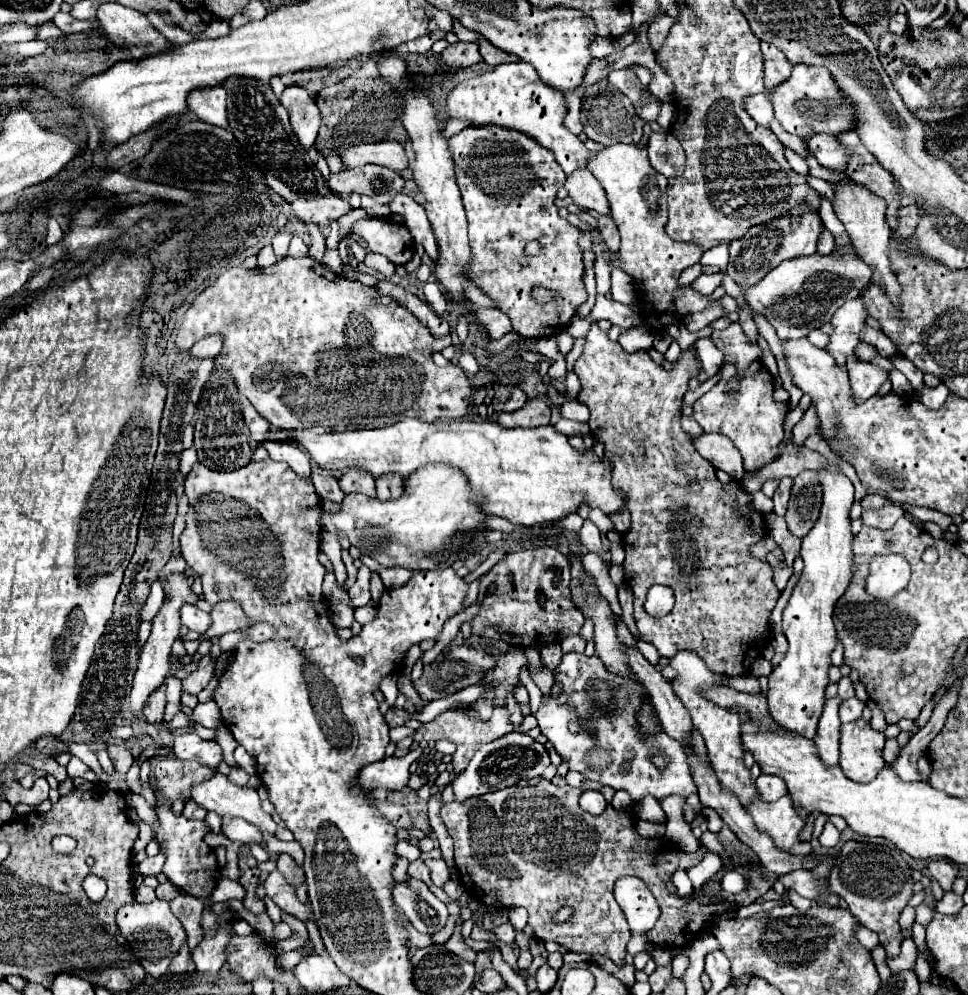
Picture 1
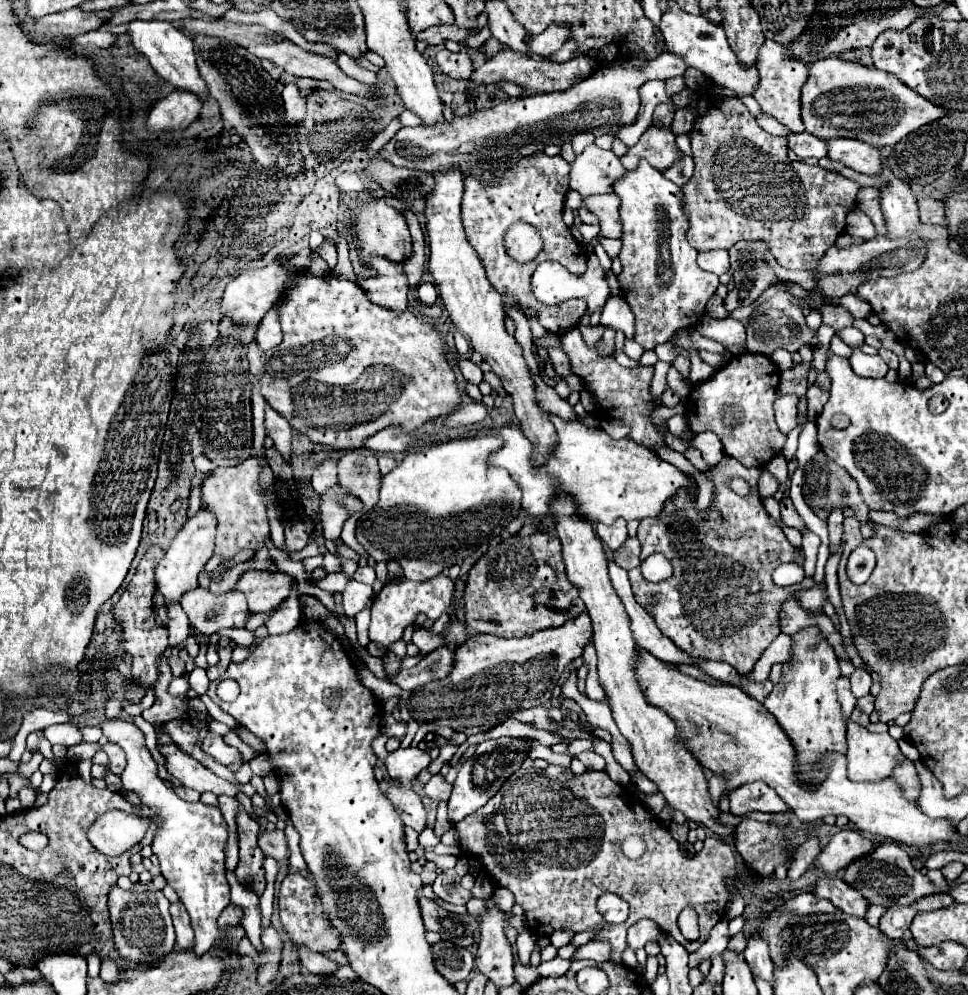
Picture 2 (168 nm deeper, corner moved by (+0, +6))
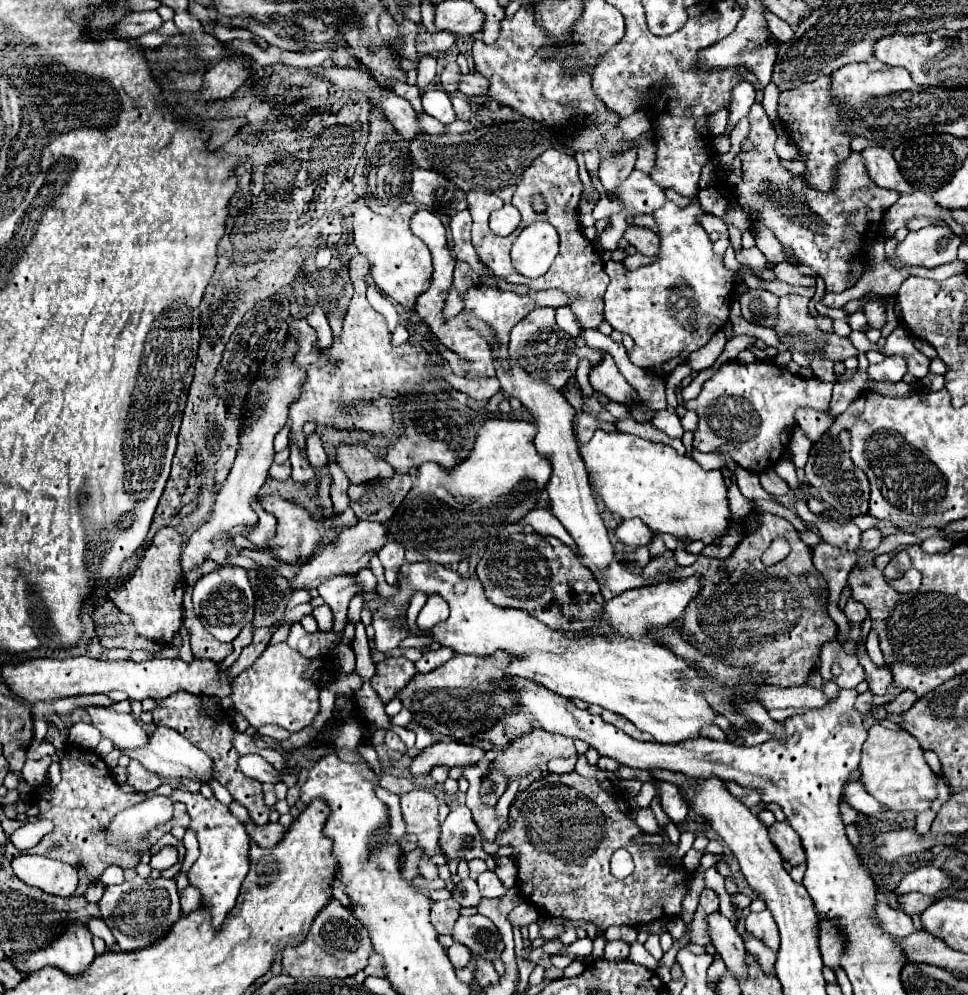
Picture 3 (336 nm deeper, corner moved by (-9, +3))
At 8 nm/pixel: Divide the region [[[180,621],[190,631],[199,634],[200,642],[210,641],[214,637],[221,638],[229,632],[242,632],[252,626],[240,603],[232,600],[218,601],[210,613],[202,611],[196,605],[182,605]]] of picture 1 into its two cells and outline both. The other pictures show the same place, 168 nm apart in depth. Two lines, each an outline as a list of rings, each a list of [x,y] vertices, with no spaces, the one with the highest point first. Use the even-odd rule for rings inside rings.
[[[218,601],[213,605],[210,616],[212,624],[206,629],[205,634],[199,636],[198,641],[200,642],[210,641],[214,637],[221,638],[229,632],[242,632],[252,626],[243,607],[237,601]]]
[[[191,604],[181,606],[180,621],[182,625],[186,625],[190,631],[194,631],[199,636],[205,634],[206,629],[212,624],[210,613]]]

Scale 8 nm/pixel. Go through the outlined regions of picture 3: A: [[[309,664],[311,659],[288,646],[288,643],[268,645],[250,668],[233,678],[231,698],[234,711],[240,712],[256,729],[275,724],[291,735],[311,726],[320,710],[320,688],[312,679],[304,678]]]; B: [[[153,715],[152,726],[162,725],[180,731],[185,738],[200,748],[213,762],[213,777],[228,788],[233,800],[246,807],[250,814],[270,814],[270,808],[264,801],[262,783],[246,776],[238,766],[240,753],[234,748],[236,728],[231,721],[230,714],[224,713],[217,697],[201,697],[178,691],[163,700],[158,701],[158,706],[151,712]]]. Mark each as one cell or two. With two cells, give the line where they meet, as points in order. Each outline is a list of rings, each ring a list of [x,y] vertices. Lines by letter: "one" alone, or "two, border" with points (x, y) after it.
A: one
B: one

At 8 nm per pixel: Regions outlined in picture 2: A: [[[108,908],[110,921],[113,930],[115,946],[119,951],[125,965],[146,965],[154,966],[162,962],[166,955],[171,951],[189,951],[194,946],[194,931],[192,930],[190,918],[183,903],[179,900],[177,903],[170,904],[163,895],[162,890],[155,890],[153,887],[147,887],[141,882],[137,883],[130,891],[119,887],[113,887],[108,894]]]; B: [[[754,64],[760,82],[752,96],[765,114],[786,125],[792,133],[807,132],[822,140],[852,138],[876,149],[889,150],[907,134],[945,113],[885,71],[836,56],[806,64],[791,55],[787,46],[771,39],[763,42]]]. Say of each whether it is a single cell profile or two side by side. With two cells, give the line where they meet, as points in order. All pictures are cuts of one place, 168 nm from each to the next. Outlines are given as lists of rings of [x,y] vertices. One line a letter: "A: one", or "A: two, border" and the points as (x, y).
A: two, border (170, 904), (169, 914), (175, 934), (174, 949)
B: two, border (808, 64), (807, 76), (799, 91), (799, 112), (804, 131)

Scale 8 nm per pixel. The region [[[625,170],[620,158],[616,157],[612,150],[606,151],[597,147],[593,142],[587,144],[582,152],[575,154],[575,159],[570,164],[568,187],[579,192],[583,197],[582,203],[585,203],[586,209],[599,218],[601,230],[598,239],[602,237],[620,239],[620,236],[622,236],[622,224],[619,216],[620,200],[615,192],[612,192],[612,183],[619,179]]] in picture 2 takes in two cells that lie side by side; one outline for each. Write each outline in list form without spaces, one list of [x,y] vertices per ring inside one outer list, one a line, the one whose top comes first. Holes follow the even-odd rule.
[[[587,144],[583,151],[575,154],[570,164],[568,187],[581,196],[612,192],[612,183],[625,172],[620,158],[611,150]]]
[[[615,192],[582,196],[586,209],[599,218],[601,227],[598,239],[602,237],[620,239],[622,224],[619,216],[620,200]]]

